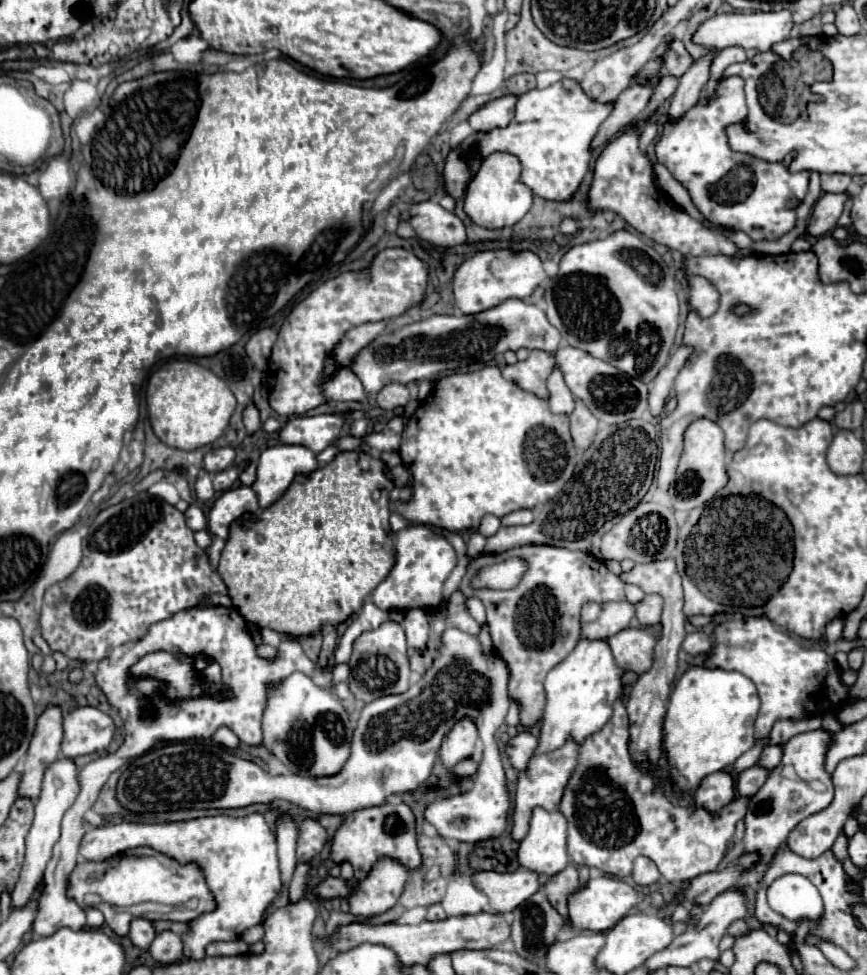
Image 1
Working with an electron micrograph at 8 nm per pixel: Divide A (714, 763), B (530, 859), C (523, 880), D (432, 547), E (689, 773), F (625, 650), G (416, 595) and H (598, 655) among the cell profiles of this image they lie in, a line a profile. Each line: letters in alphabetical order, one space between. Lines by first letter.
A E
B
C
D G
F
H

